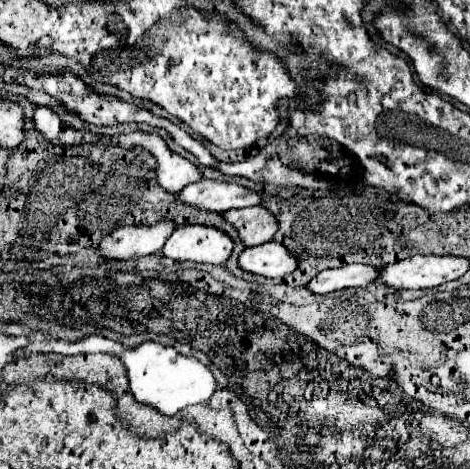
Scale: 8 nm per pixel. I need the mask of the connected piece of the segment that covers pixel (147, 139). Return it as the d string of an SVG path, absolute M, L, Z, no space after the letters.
M134 131L122 137L122 145L126 149L130 147L148 149L158 161L158 183L170 193L178 193L188 183L202 179L200 169L194 163L188 163L188 159L174 153L158 133Z

